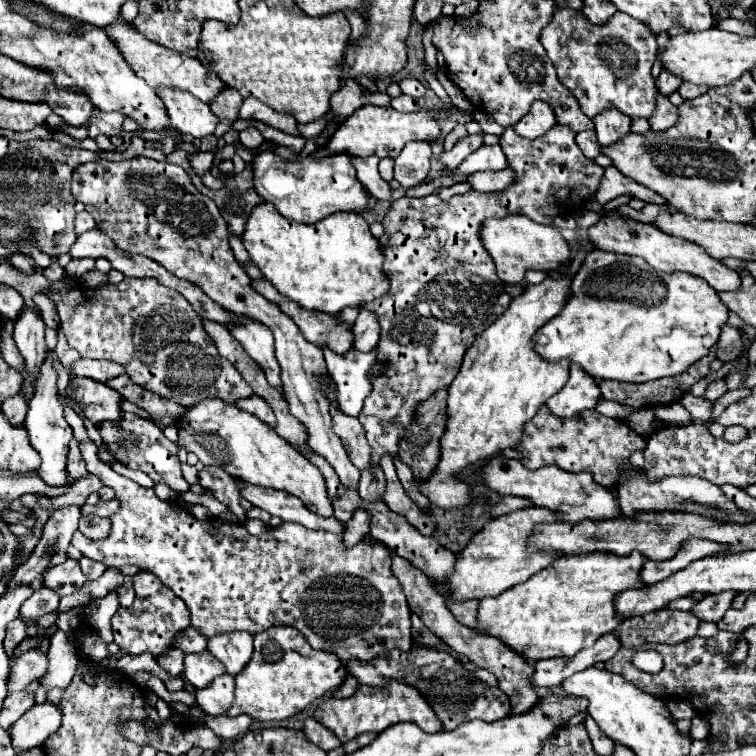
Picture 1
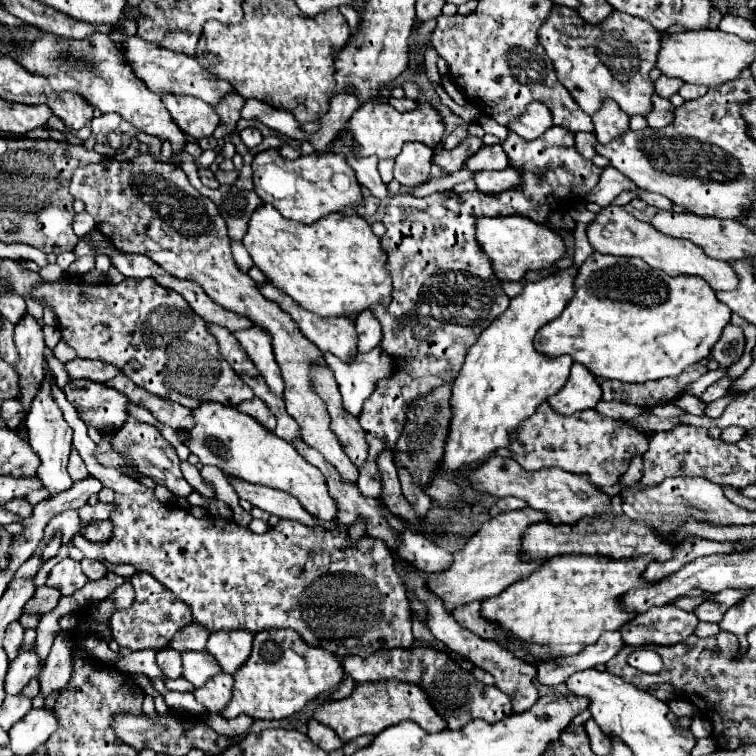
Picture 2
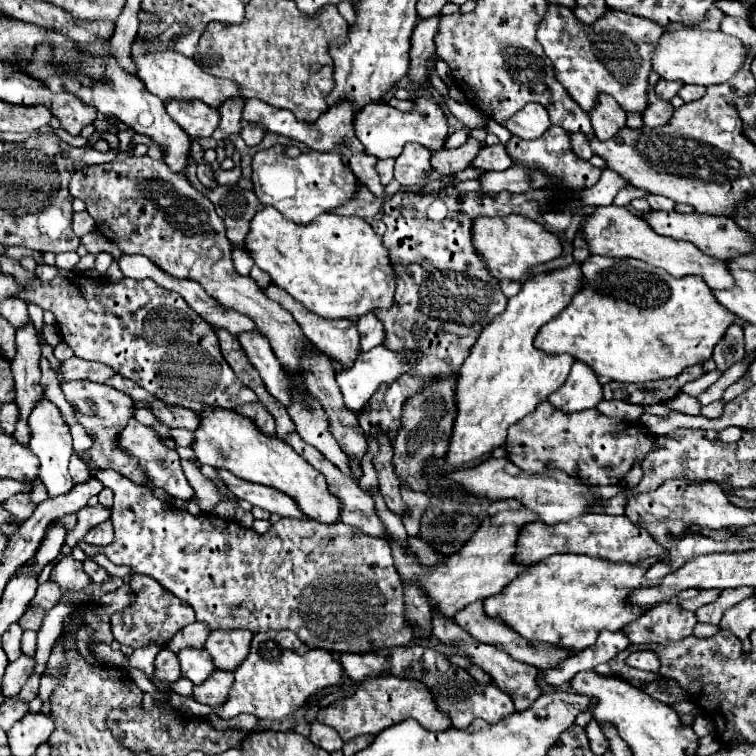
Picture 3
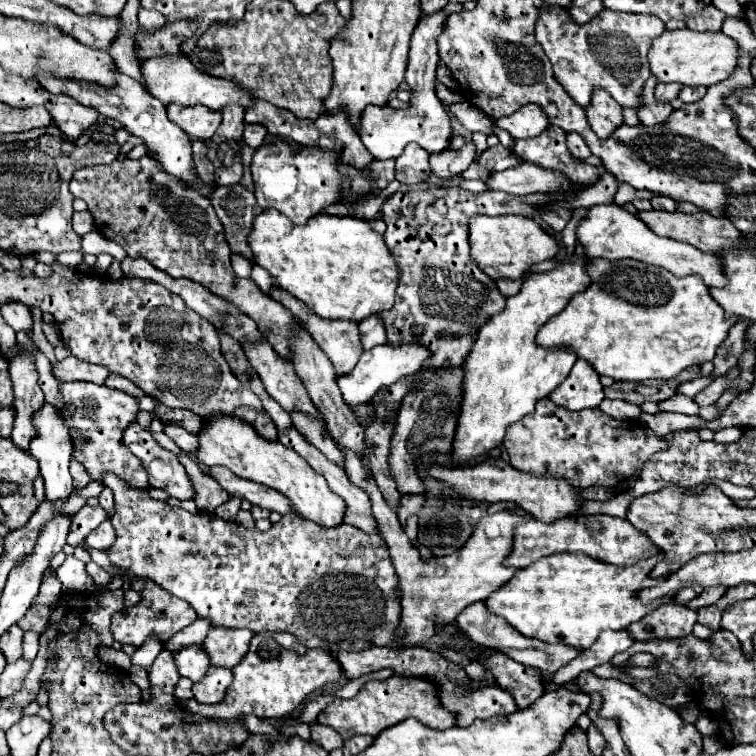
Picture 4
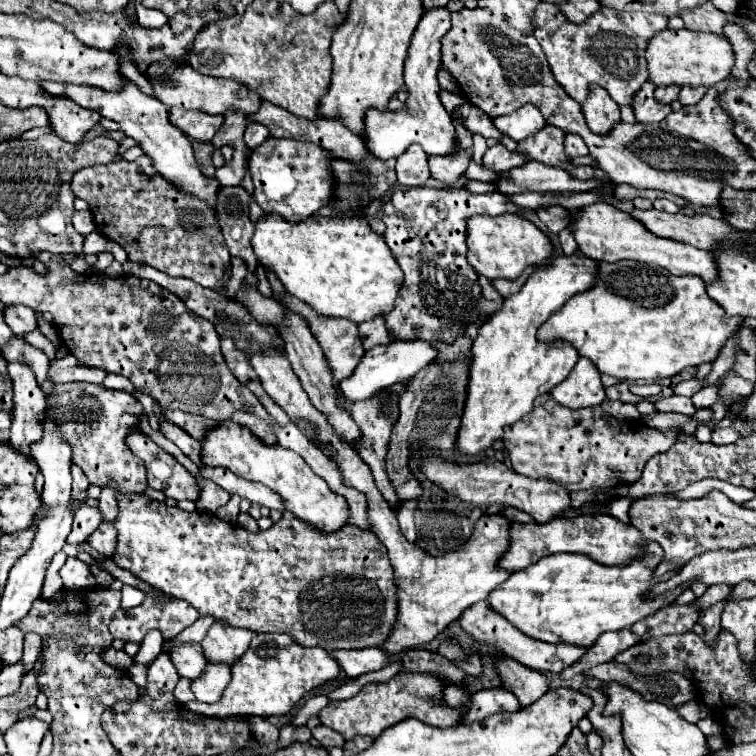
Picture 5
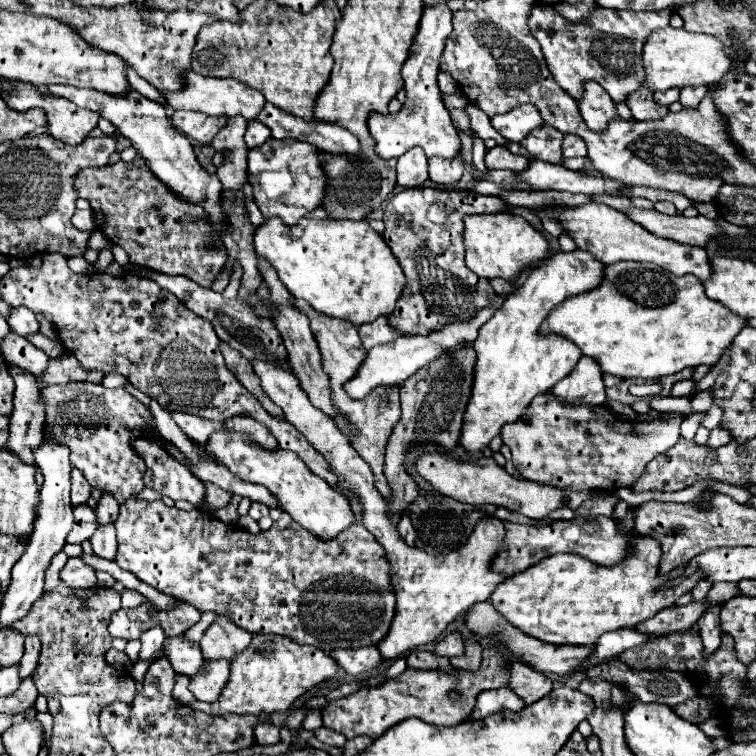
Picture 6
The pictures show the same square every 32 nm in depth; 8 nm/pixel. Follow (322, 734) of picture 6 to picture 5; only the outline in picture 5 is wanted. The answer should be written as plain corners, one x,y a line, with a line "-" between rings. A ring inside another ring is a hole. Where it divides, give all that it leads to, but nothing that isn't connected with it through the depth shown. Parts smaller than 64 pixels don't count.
318,726
312,730
312,736
326,748
330,746
342,746
344,744
344,736
340,736
336,730
328,728
328,726

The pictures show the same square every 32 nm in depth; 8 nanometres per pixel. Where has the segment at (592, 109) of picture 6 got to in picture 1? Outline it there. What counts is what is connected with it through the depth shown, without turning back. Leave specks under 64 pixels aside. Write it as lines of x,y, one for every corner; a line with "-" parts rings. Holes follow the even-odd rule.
604,108
600,116
592,118
600,146
610,146
630,132
630,118
618,108

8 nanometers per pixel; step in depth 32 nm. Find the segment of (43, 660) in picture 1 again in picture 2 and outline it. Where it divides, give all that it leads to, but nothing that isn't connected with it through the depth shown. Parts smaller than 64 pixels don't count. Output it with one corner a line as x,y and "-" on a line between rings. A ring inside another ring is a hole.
20,652
20,656
8,666
8,676
4,680
6,694
20,694
22,688
28,684
28,680
40,676
40,672
42,666
36,652

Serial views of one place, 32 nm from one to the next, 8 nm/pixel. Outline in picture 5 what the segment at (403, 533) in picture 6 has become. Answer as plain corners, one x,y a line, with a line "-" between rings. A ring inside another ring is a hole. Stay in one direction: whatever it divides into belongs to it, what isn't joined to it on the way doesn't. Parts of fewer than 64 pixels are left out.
410,500
406,502
400,510
398,510
398,524
400,524
400,532
404,534
404,538
408,542
416,540
416,528
414,528
414,512
416,512
418,502

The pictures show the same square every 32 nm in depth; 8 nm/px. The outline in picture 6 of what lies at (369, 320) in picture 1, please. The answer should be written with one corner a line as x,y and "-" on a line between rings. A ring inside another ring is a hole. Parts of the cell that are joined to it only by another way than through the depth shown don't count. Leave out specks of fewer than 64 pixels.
380,316
370,324
362,324
358,328
358,332
360,332
360,340
362,340
366,350
370,350
370,348
374,348
378,344
388,344
388,342
392,342
392,340
396,340
400,336
398,330
394,330
388,324
386,316

